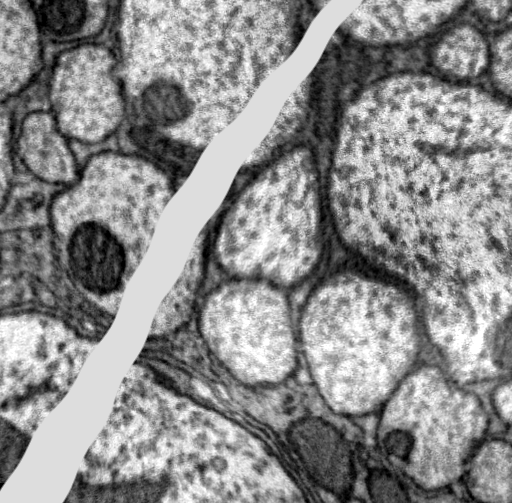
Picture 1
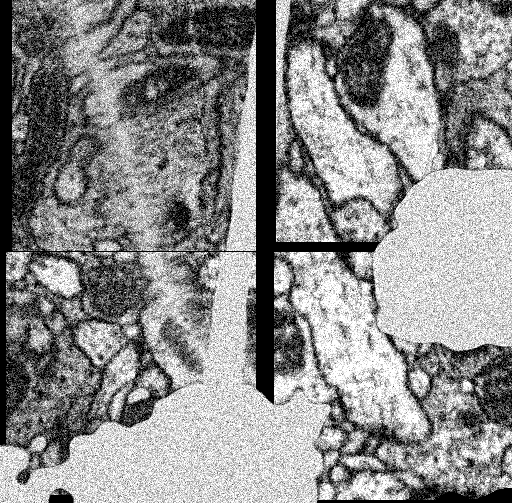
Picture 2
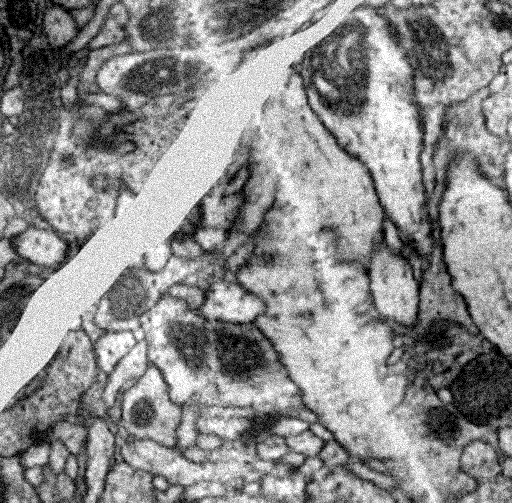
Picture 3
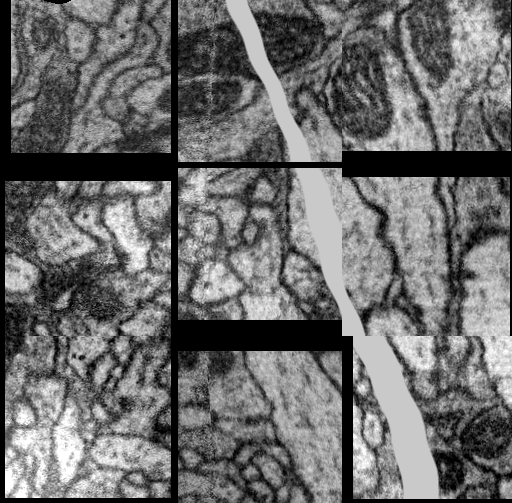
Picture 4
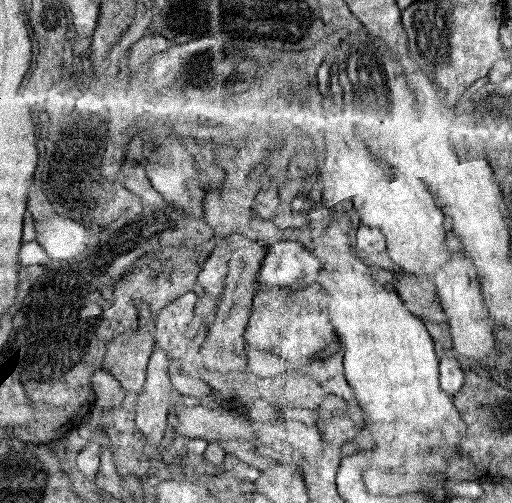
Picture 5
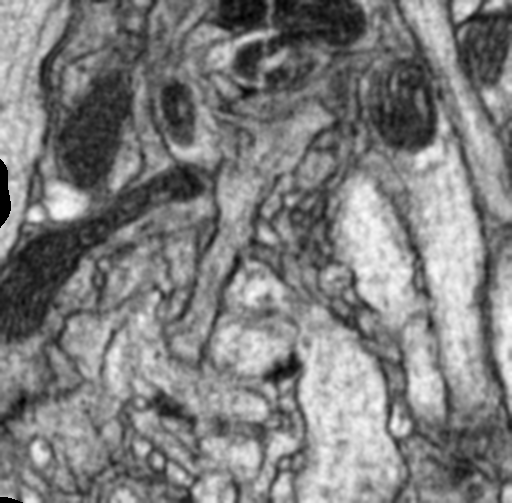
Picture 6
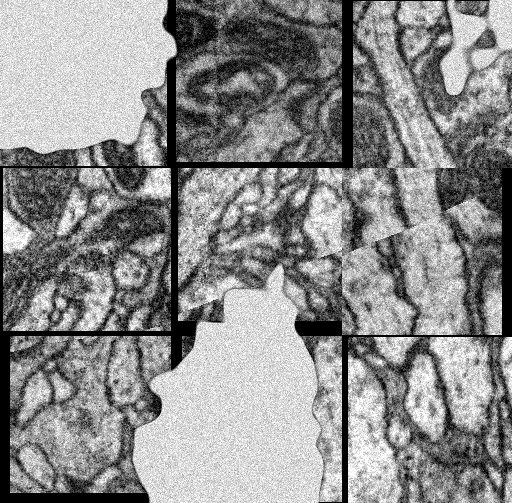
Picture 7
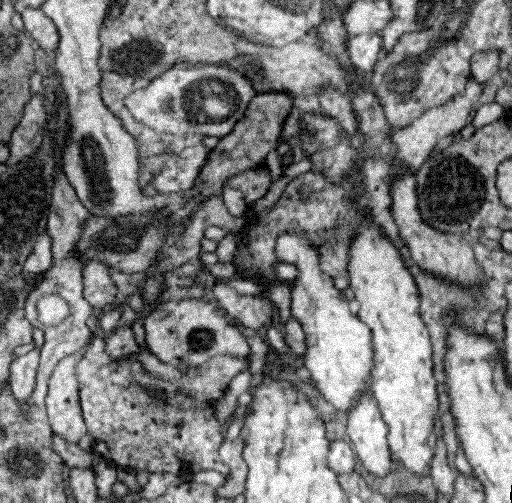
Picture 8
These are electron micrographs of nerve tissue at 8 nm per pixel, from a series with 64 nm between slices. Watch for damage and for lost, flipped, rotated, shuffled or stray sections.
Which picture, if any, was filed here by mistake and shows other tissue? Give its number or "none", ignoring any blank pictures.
1

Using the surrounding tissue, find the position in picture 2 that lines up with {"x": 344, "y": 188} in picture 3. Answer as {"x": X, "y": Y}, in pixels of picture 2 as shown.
{"x": 374, "y": 180}

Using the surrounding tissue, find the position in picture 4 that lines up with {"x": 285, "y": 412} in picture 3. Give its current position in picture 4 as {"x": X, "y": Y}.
{"x": 260, "y": 433}

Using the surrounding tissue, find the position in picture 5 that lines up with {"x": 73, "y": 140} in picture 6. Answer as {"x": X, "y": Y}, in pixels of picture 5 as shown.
{"x": 60, "y": 174}

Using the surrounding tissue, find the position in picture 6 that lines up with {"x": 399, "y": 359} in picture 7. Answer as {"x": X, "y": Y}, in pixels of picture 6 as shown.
{"x": 399, "y": 352}

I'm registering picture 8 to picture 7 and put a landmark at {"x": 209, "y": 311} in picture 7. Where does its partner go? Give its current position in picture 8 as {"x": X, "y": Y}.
{"x": 145, "y": 354}

